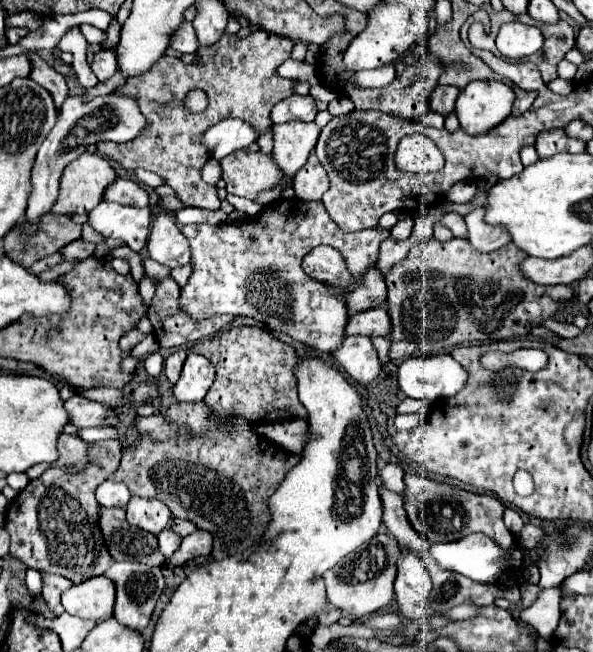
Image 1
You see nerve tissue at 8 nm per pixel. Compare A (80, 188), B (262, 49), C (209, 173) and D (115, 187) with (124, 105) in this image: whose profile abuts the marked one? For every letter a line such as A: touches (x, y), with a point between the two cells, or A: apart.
A: touches (59, 179)
B: touches (142, 115)
C: apart
D: apart

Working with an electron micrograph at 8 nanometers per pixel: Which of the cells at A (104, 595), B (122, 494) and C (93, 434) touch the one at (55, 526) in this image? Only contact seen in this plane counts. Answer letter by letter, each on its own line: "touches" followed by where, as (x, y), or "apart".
A: touches (87, 579)
B: touches (96, 488)
C: touches (103, 439)

